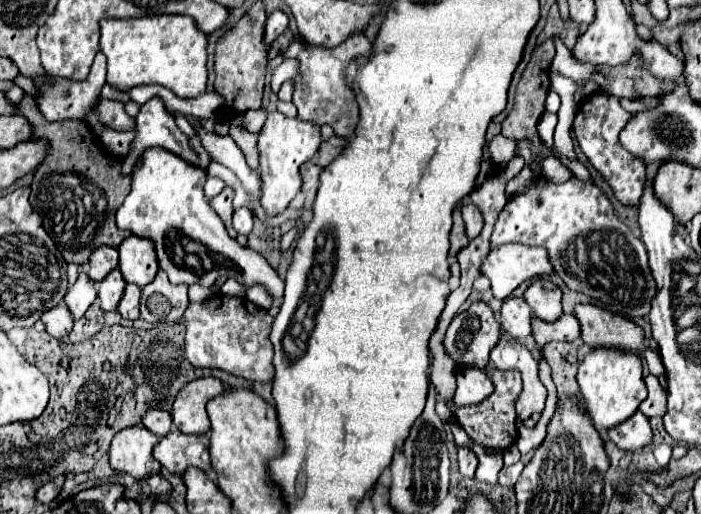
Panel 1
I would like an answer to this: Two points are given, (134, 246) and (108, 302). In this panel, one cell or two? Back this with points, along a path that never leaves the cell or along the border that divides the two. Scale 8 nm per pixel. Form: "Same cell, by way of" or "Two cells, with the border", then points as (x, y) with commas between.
Two cells, with the border (118, 268), (121, 270), (123, 279), (125, 280), (126, 284)

